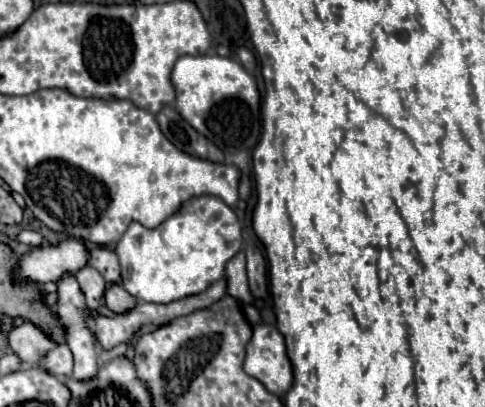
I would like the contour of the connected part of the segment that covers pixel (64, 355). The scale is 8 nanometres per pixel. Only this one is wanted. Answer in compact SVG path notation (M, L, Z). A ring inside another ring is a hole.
M58 345L56 349L52 349L44 361L42 367L46 371L52 371L52 375L60 375L60 377L70 377L72 375L72 367L74 367L74 355L70 351L68 345Z

